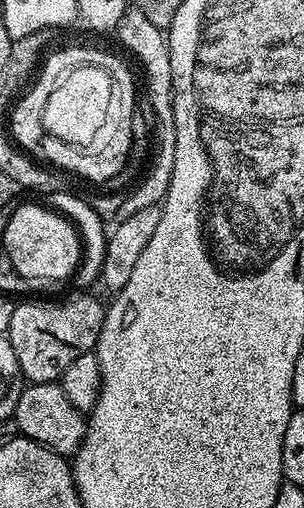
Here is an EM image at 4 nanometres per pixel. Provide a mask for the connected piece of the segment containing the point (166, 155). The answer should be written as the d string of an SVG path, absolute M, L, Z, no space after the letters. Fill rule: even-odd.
M150 21L144 22L139 28L142 34L137 34L136 27L125 24L117 30L115 36L116 39L121 39L122 46L131 55L137 56L142 70L145 71L145 84L149 87L149 108L153 111L153 136L157 139L157 153L153 156L153 165L150 166L149 173L138 182L137 189L122 198L115 214L117 220L131 218L131 214L144 210L146 206L160 205L167 194L167 186L171 186L171 170L175 170L175 114L169 41L165 34L160 37L153 35L154 27Z

